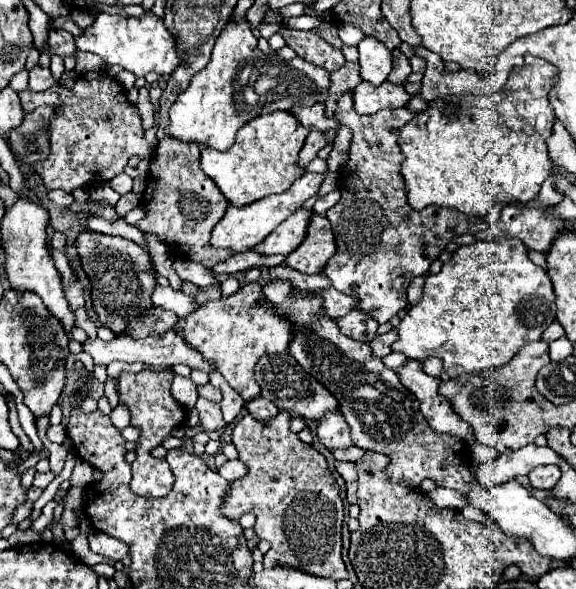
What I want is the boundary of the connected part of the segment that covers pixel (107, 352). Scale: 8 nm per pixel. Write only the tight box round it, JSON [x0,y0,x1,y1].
[83,329,213,373]

